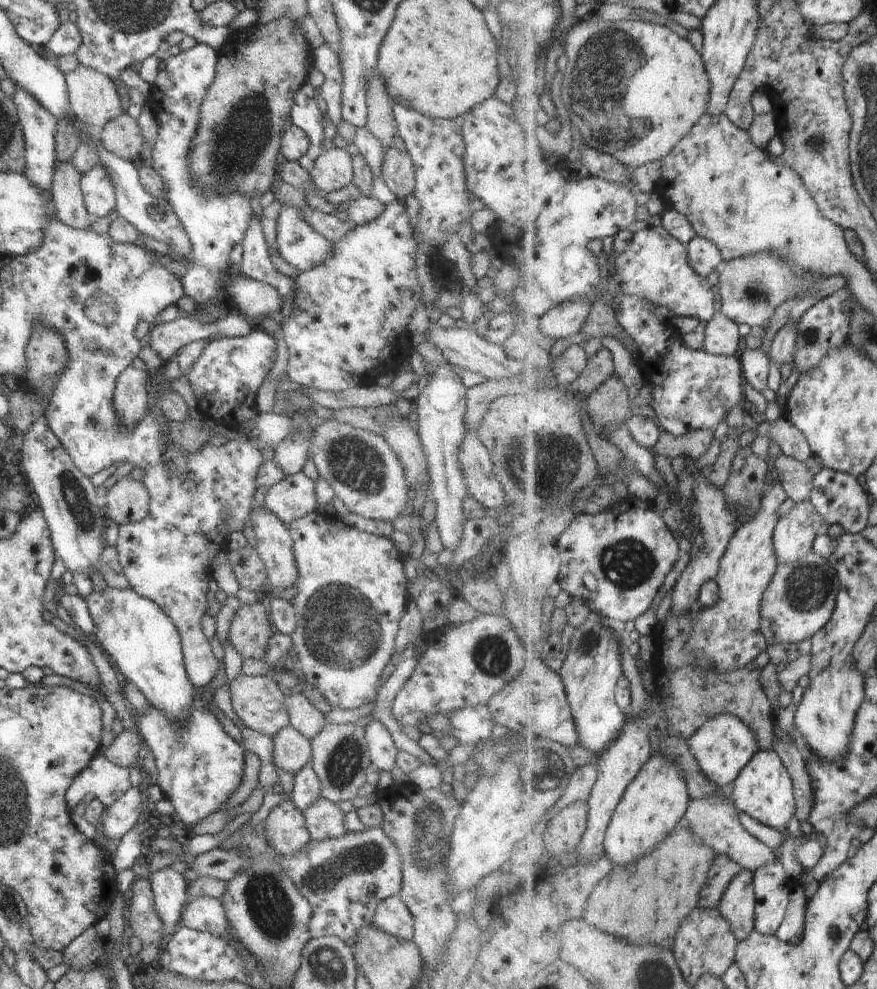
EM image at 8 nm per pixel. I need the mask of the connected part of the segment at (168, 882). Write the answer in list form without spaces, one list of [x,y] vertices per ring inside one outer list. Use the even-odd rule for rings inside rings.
[[[169,866],[156,870],[150,876],[149,883],[154,895],[156,912],[164,924],[167,936],[177,929],[178,922],[182,922],[182,906],[186,900],[188,881],[189,878]]]

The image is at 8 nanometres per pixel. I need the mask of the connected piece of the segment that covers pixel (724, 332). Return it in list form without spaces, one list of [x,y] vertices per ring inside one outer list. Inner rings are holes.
[[[718,310],[714,320],[711,320],[705,329],[704,349],[716,355],[740,357],[745,348],[744,337],[740,334],[740,326]]]

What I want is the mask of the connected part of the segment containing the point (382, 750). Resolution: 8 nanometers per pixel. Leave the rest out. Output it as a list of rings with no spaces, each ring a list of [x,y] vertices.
[[[378,720],[370,722],[365,727],[365,738],[372,764],[378,766],[380,771],[391,772],[392,768],[396,766],[399,750],[396,749],[386,726]]]

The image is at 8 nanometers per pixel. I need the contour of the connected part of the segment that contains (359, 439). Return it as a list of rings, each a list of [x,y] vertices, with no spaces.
[[[333,419],[316,427],[310,454],[319,476],[332,486],[335,496],[350,512],[362,518],[397,524],[411,497],[411,487],[403,466],[385,438]]]

